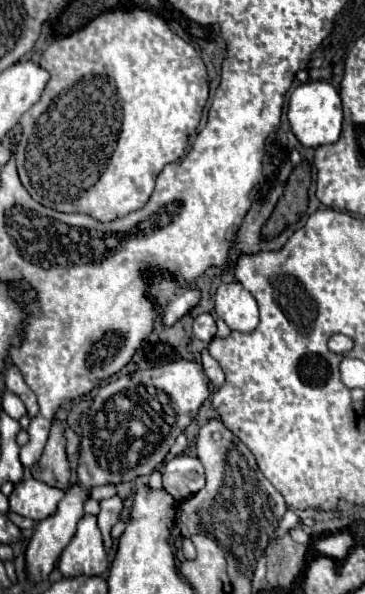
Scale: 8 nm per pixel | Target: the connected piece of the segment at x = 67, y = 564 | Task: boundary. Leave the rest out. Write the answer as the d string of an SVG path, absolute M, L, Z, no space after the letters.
M85 515L79 521L75 537L59 557L59 571L63 577L101 575L107 571L107 567L109 559L97 527L97 517Z

